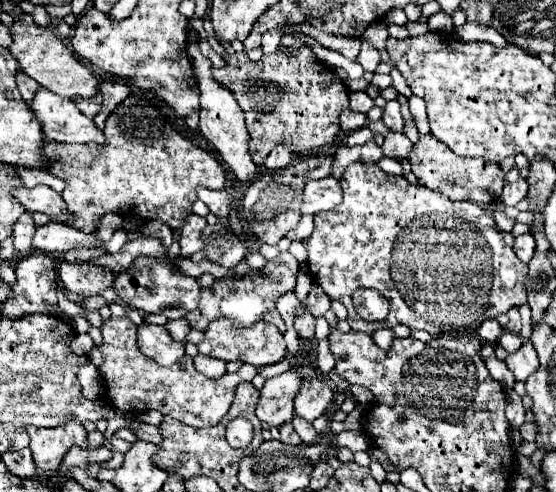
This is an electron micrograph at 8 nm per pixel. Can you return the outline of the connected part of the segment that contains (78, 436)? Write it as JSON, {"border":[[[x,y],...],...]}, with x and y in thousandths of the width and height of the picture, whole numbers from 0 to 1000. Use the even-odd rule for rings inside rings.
{"border":[[[124,856],[95,872],[70,872],[52,864],[49,880],[56,888],[52,909],[59,917],[59,937],[77,957],[103,957],[117,921],[131,904],[156,909],[156,876],[149,872],[149,864],[135,856]]]}

